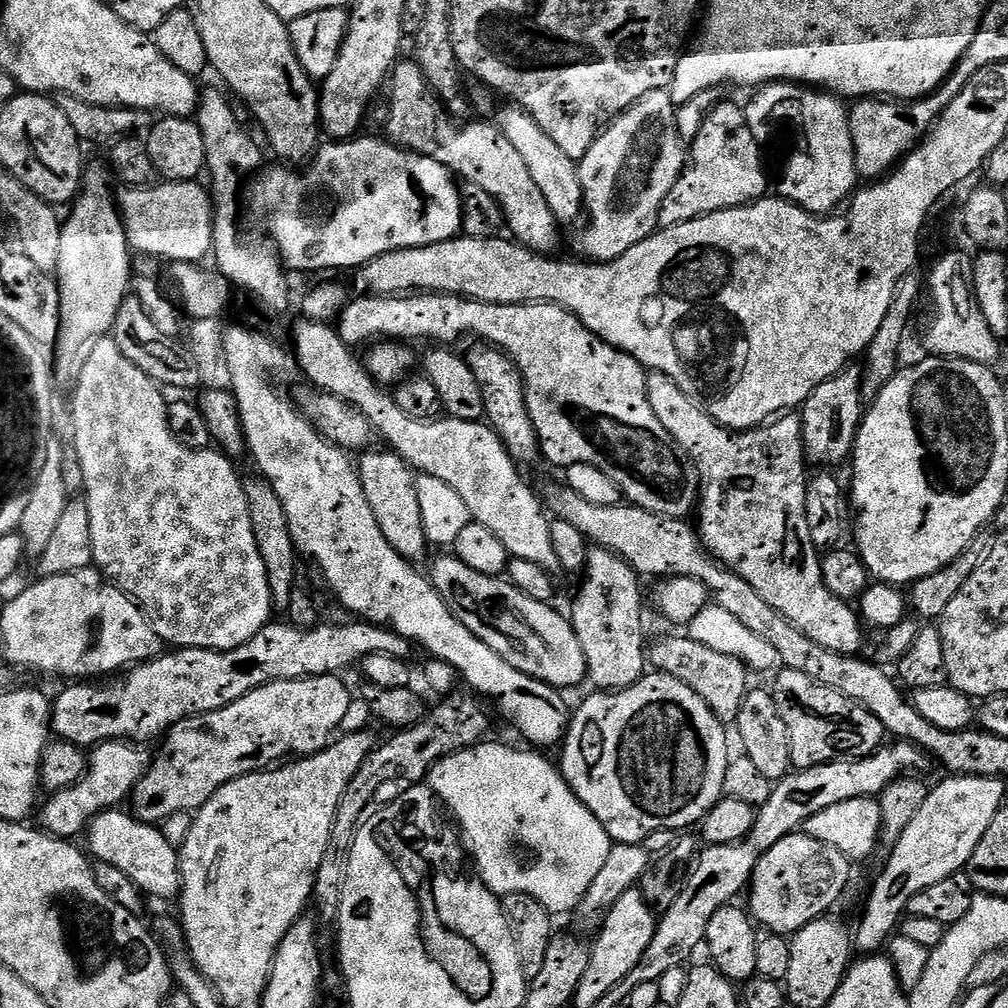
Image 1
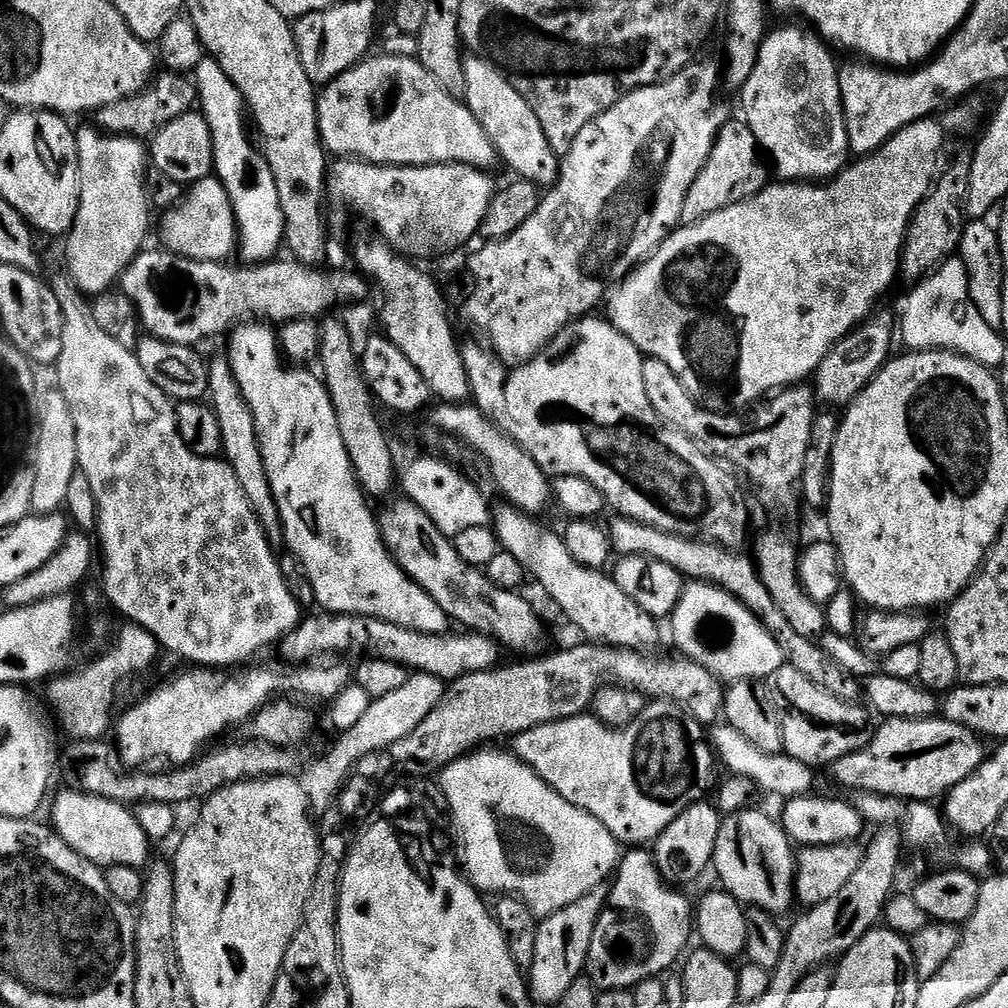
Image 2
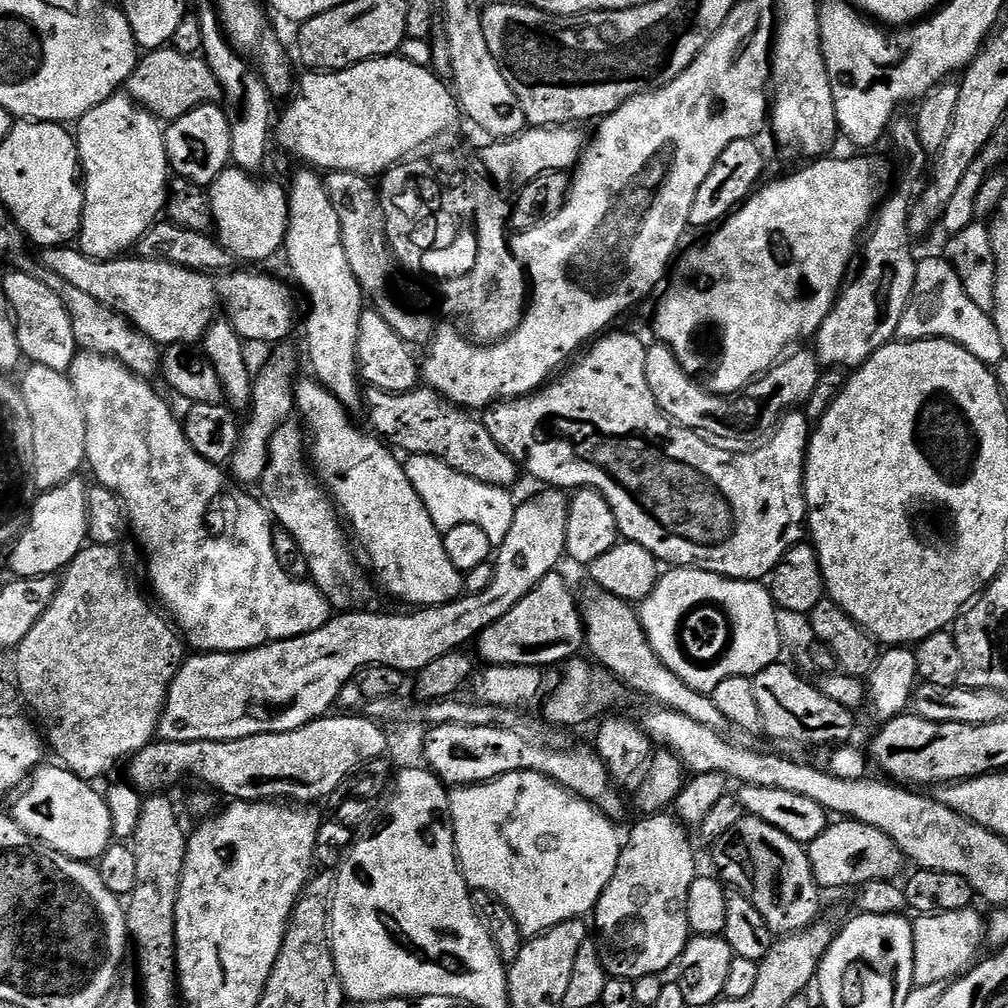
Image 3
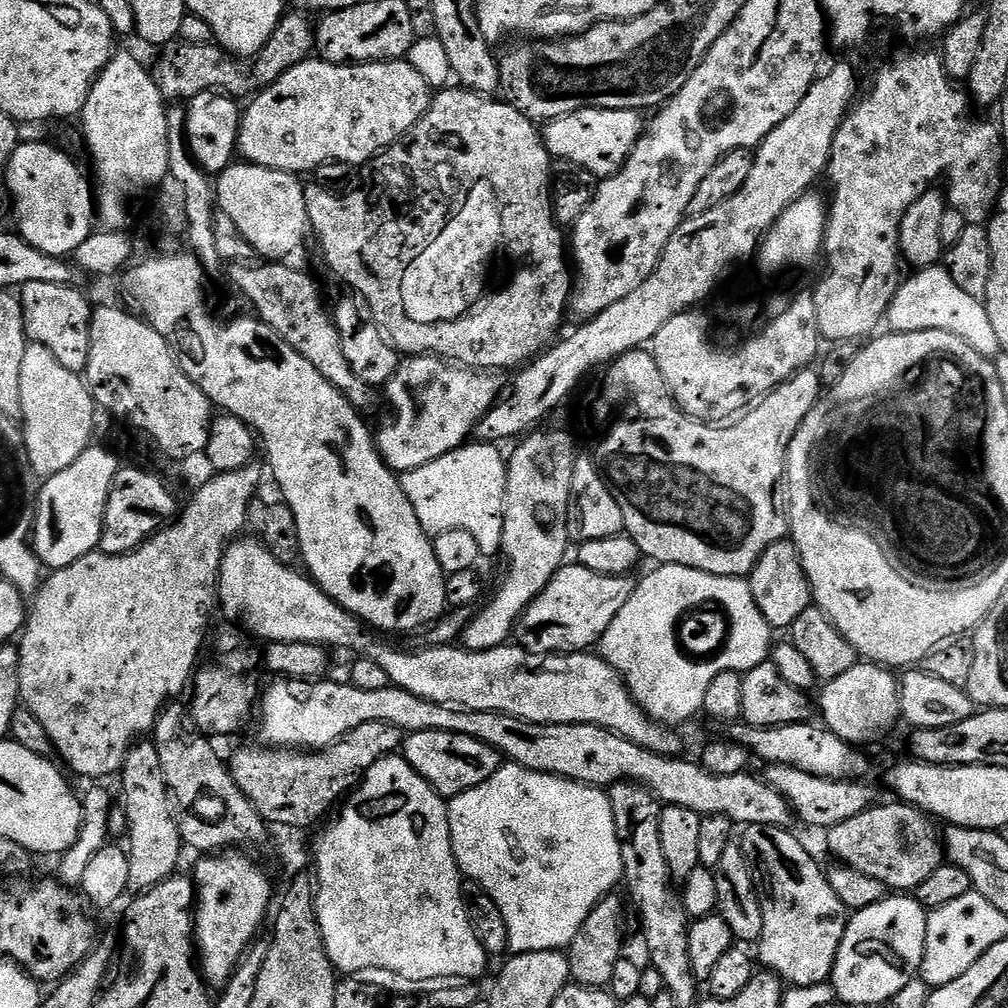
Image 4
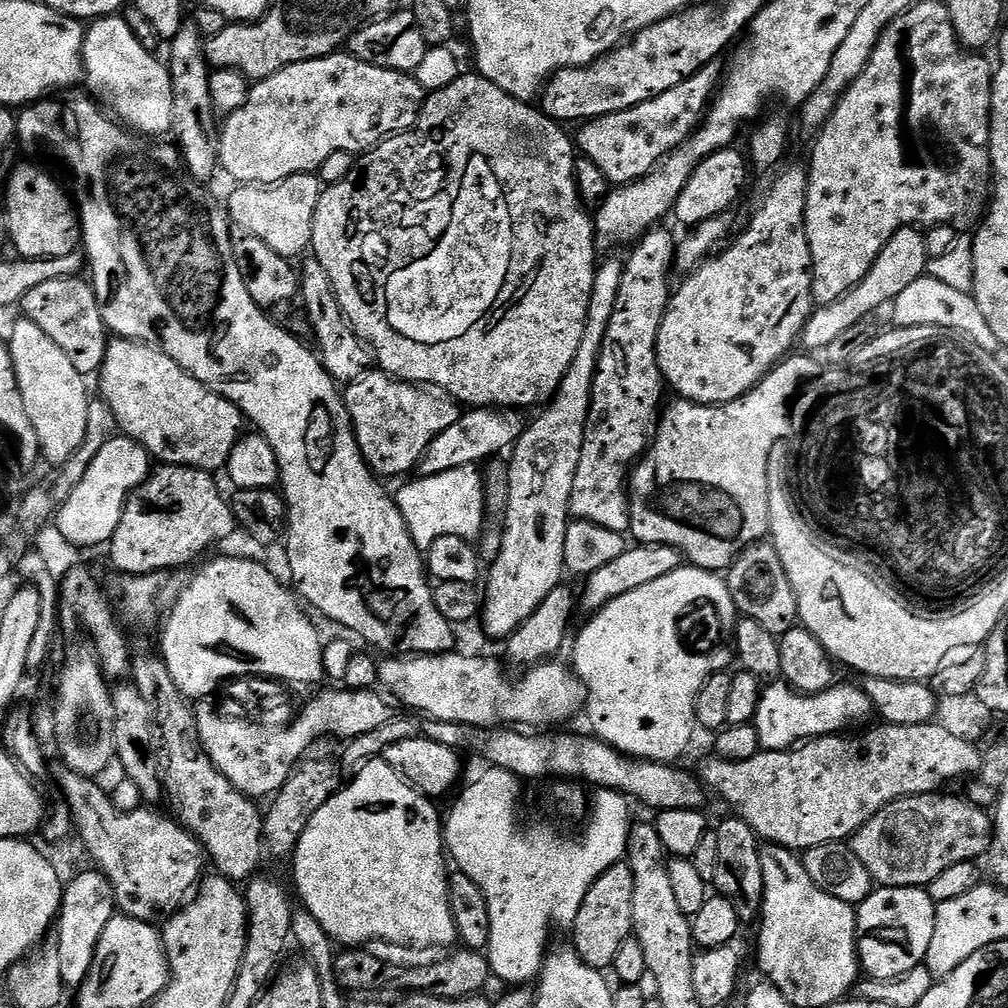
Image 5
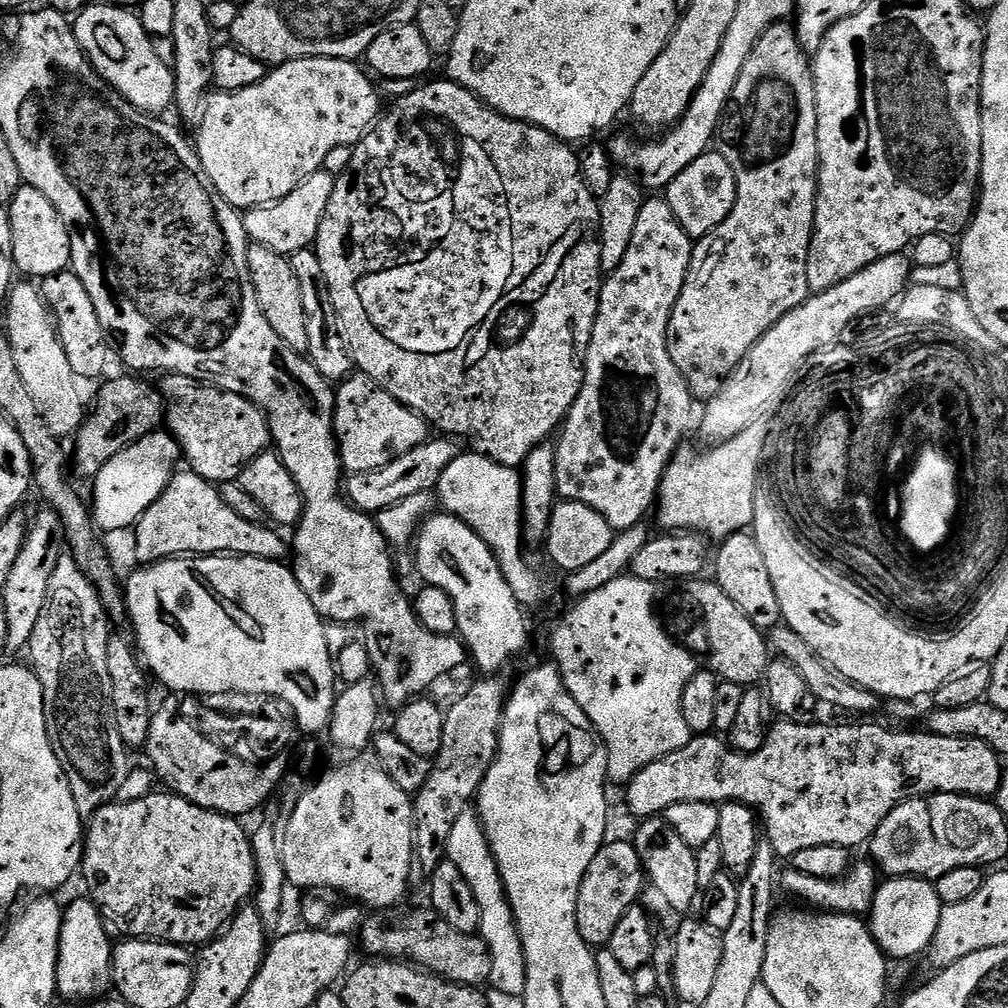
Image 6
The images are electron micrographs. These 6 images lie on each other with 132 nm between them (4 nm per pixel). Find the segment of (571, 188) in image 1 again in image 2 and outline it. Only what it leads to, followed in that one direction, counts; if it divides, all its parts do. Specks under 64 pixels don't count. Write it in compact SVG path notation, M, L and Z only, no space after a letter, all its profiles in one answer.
M469 55L464 62L466 86L464 87L463 101L468 109L478 118L482 130L494 142L497 157L504 160L517 173L519 179L547 190L560 177L561 157L550 146L546 134L542 130L542 122L538 122L538 114L530 110L530 102L510 86L507 75L497 69L496 65L480 56Z

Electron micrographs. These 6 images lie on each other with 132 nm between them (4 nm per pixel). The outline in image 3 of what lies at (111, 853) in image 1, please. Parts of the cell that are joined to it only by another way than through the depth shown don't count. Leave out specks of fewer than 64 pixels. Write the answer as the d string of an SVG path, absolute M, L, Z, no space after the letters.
M63 766L55 767L36 768L26 787L16 796L21 795L13 802L10 815L27 836L41 840L55 852L69 856L71 860L99 861L114 840L108 801L92 789L95 787L89 781Z

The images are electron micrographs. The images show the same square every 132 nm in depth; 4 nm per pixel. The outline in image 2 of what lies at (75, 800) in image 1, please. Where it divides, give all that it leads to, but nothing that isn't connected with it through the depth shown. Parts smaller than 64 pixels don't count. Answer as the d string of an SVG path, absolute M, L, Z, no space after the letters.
M312 662L307 666L288 666L285 669L264 664L261 668L244 666L229 672L193 667L188 670L192 672L184 672L166 681L161 688L154 689L129 712L119 713L114 724L114 748L119 762L128 770L147 769L160 759L164 759L168 766L183 766L197 759L199 748L207 740L222 735L231 724L251 721L274 698L287 694L304 702L330 702L350 683L350 668L344 664L328 663L332 662Z

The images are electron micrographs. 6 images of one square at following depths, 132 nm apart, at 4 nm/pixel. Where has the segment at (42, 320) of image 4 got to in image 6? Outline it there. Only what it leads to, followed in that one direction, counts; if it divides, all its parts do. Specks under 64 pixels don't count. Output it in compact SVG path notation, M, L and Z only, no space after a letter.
M69 270L43 277L42 291L44 300L52 310L52 315L56 317L56 329L60 335L62 350L66 350L66 359L70 361L70 370L74 370L74 374L81 381L96 379L99 381L108 368L109 337L105 333L102 322L98 322L98 310L94 310L94 302L90 302L90 294L86 294L86 286L82 286L76 273Z

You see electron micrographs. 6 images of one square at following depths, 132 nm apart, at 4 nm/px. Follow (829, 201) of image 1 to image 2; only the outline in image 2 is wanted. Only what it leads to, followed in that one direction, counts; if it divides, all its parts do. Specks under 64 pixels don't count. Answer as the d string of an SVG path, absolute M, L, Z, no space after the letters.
M788 24L765 35L760 43L754 74L746 78L746 86L738 93L744 107L742 119L754 134L757 145L776 163L776 172L784 182L827 182L837 176L850 160L846 118L842 106L840 68L832 55L833 49L825 44L815 31Z

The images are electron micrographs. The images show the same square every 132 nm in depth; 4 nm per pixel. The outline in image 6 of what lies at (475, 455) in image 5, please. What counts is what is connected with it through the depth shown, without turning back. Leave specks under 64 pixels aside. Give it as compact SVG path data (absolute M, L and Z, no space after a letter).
M429 438L423 444L414 446L410 454L402 454L402 458L394 458L386 466L378 470L353 472L346 480L346 499L359 512L379 514L393 508L398 502L410 498L413 494L432 492L437 487L446 470L458 455L457 441L452 438Z

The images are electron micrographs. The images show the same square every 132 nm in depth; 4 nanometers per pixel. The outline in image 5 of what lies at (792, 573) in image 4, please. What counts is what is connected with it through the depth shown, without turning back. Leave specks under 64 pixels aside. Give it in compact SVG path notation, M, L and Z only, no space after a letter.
M772 543L752 544L746 550L742 550L732 567L727 569L726 579L737 609L747 619L758 622L762 630L779 638L797 627L800 619L798 598L786 574L786 566L782 566L782 558L778 558L778 550Z

